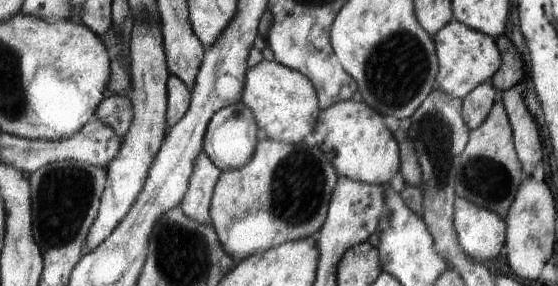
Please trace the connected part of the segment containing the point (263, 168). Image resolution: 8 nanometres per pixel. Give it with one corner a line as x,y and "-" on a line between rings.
260,138
253,159
245,167
221,172
210,201
211,225
222,248
235,264
241,263
244,257
317,233
326,221
338,179
328,157
309,140
281,143

